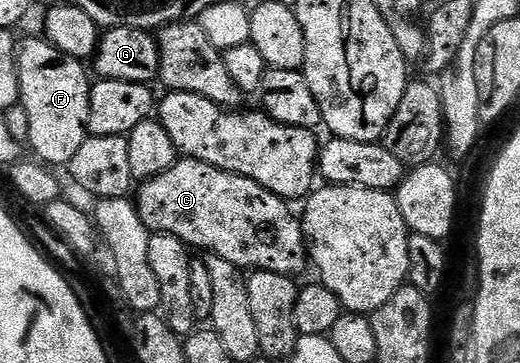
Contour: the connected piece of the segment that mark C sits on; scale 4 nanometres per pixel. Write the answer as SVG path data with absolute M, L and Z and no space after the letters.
M179 158L166 172L141 181L137 192L138 213L140 218L144 218L144 226L148 226L151 233L163 232L180 238L187 248L203 248L206 254L218 256L224 262L232 262L232 266L239 270L250 268L249 270L275 272L294 278L297 277L297 272L305 270L306 264L308 268L308 248L304 243L303 221L294 217L294 212L290 209L293 207L287 201L264 190L256 182L252 182L252 178L225 172L208 162Z

